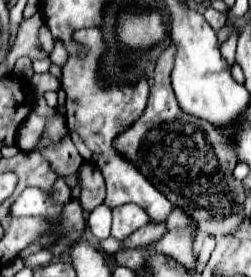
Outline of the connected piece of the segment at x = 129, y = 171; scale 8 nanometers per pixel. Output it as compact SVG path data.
M84 28L74 32L74 40L82 42L88 48L88 54L84 58L68 58L68 64L62 68L64 72L62 86L66 90L66 122L68 122L70 138L76 144L82 158L88 162L94 162L94 166L98 166L98 170L104 174L106 190L108 190L104 202L110 208L132 202L142 206L150 214L154 224L162 224L172 210L170 200L158 188L152 186L152 182L138 170L136 164L132 164L118 150L114 150L116 136L128 130L144 114L148 92L150 92L148 78L140 76L138 84L134 86L110 82L110 88L104 88L102 72L98 72L100 58L108 50L104 42L104 34L98 28Z

